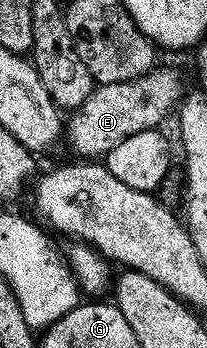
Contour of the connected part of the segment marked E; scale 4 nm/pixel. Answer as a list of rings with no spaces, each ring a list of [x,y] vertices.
[[[157,67],[138,81],[102,85],[86,99],[82,108],[71,114],[66,125],[66,145],[80,159],[106,159],[126,139],[151,129],[159,130],[168,116],[175,114],[186,96],[184,77],[172,69]]]

